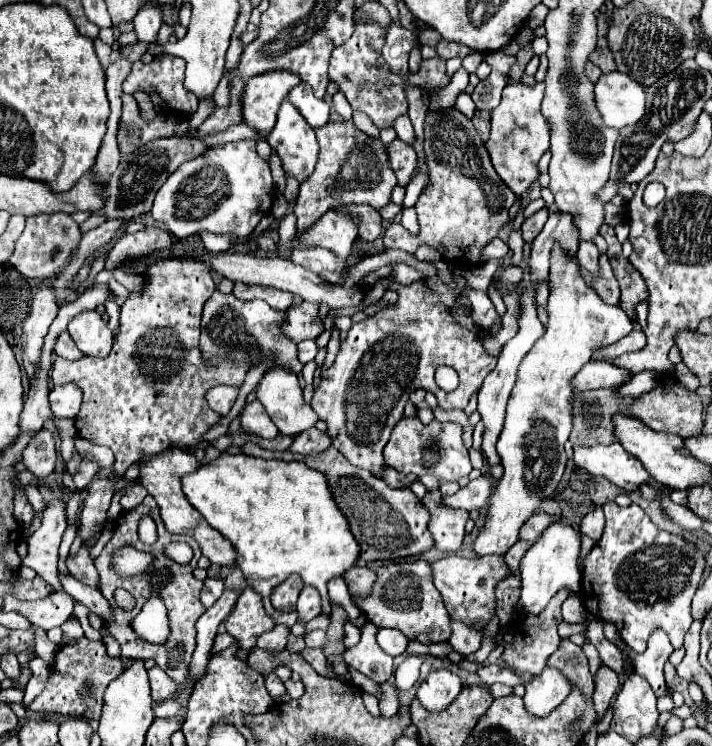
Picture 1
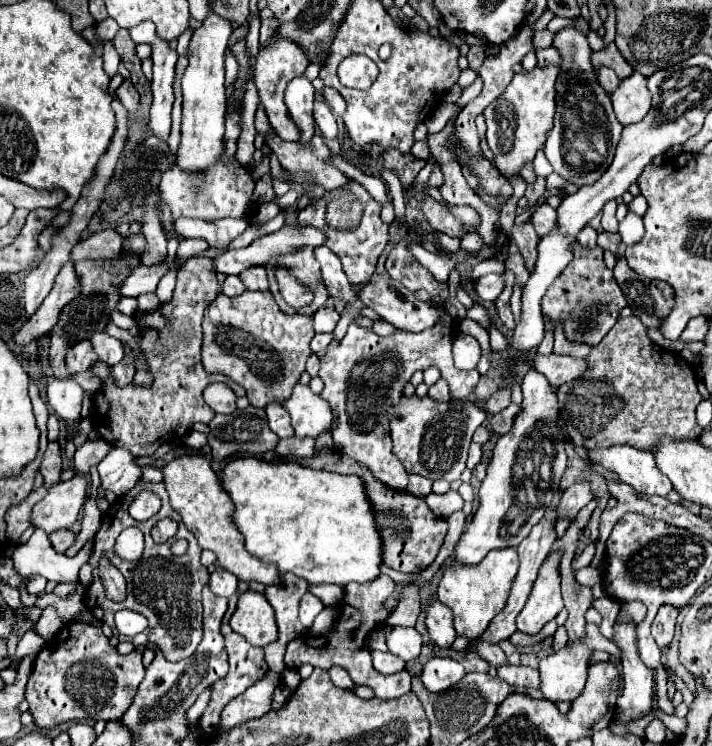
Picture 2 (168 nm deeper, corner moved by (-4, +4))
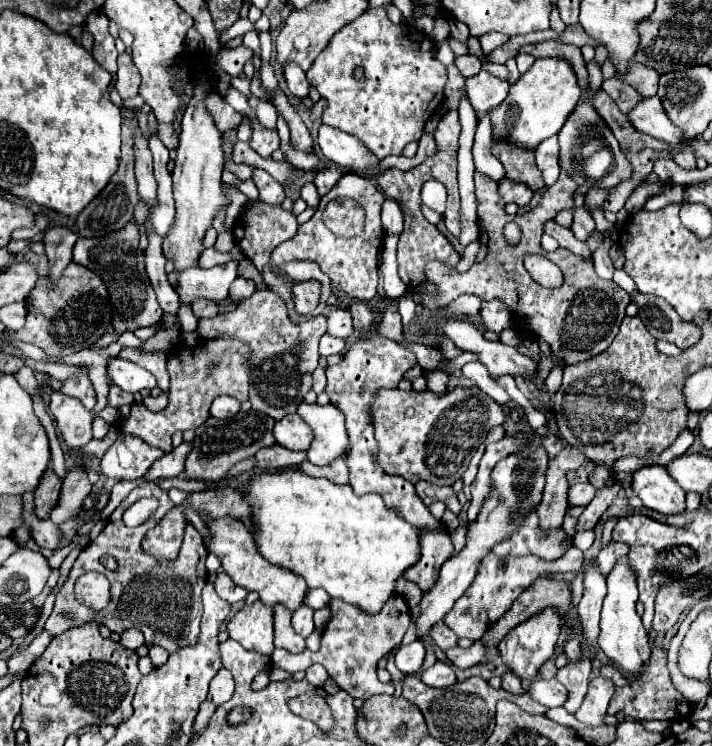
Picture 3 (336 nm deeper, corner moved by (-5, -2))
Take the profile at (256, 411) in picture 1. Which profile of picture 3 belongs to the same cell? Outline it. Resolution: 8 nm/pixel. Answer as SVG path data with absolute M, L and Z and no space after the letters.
M292 413L276 421L274 439L278 445L292 451L306 451L308 443L312 443L312 431L308 431L308 425L296 413Z

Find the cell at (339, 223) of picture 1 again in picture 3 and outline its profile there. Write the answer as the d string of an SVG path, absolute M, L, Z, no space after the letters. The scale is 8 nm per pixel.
M236 261L218 265L212 269L200 269L200 267L184 269L178 279L180 299L186 303L192 303L194 299L200 299L200 297L210 301L226 299L228 287L236 279L236 269L238 269Z

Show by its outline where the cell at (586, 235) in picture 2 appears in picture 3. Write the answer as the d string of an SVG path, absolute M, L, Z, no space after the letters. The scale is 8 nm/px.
M574 209L574 223L570 227L580 241L586 241L594 233L594 219L580 209Z

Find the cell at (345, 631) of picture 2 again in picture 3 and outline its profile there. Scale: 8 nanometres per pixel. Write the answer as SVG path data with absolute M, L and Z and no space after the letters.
M390 595L390 599L384 603L382 611L376 615L370 615L362 611L360 607L346 603L342 599L332 599L332 617L324 629L322 635L322 647L320 651L302 651L302 653L292 653L286 649L276 649L272 653L272 665L278 669L284 669L288 673L294 671L306 671L312 663L320 663L326 667L328 675L340 685L340 689L348 691L352 697L360 699L370 699L376 693L386 693L394 695L394 684L382 683L376 677L376 665L378 661L402 641L408 625L410 625L410 609L406 601L400 595Z

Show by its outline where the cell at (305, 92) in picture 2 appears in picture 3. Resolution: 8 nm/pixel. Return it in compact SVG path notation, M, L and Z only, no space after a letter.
M294 63L286 65L286 67L284 67L284 79L286 79L286 85L288 85L290 93L292 93L296 99L302 101L304 97L308 97L310 83L308 83L308 79L306 79L306 73L304 73L298 65L294 65Z

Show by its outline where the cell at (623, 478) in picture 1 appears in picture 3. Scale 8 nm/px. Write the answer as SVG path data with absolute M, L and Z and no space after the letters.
M646 465L632 473L632 491L642 499L644 507L662 515L684 513L684 489L672 481L662 465Z

